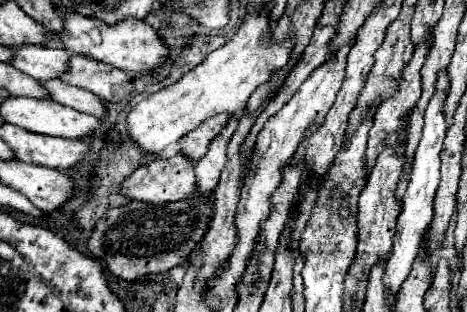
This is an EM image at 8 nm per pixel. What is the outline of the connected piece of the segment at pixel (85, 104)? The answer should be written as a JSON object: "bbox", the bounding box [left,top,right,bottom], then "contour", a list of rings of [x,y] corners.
{"bbox":[44,79,106,119],"contour":[[[52,79],[52,83],[46,83],[44,87],[48,87],[48,91],[52,91],[54,101],[58,101],[58,103],[62,103],[66,107],[72,107],[76,111],[94,115],[98,119],[106,117],[106,107],[102,103],[102,99],[98,99],[94,93],[90,93],[86,89],[68,85],[68,83],[60,81],[60,79]]]}

